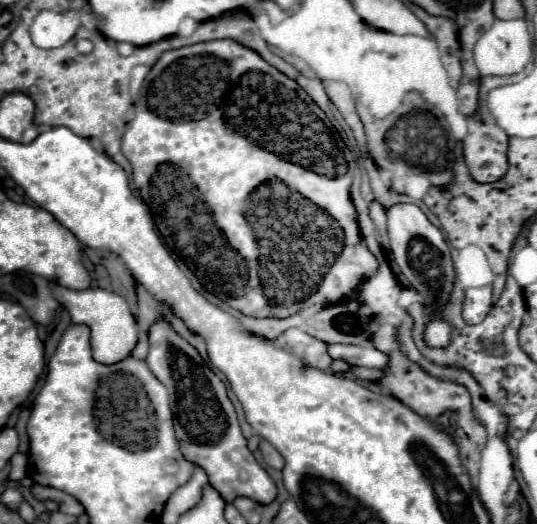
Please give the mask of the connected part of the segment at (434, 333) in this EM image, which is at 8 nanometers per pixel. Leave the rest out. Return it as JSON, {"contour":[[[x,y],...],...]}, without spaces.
{"contour":[[[434,319],[426,327],[426,341],[432,347],[444,347],[450,343],[450,333],[452,333],[452,327],[446,321]]]}

